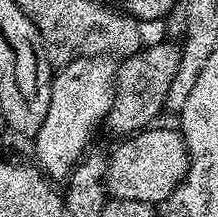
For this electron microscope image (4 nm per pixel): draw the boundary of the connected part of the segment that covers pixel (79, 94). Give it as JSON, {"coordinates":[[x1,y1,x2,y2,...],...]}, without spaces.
{"coordinates":[[109,57,73,58,53,75,50,84,48,116,33,135,34,157,39,170,51,179,65,179,83,157,94,129,116,102,116,66]]}

